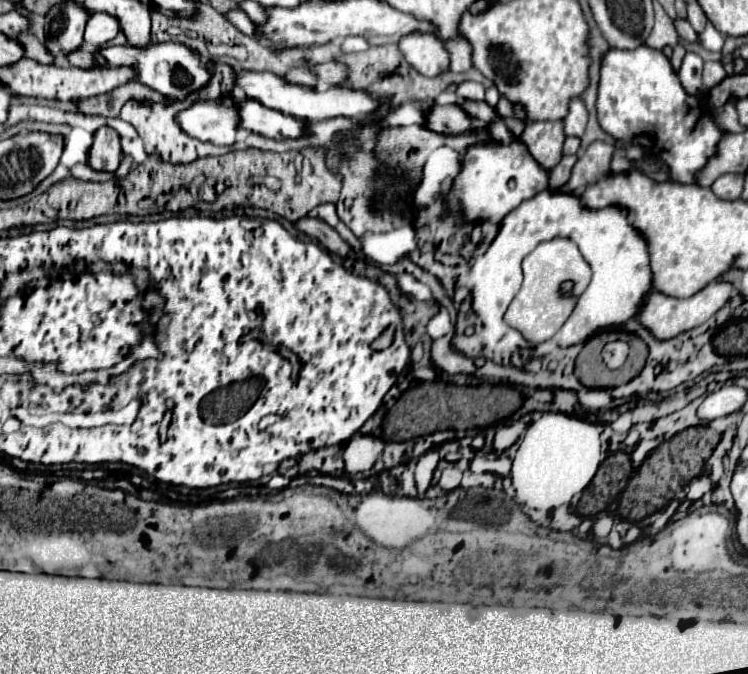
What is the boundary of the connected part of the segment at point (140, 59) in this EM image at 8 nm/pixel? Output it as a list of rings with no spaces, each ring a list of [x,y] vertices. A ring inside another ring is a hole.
[[[176,42],[150,44],[144,50],[136,50],[132,46],[108,46],[108,48],[98,48],[98,54],[104,56],[110,66],[136,66],[142,84],[176,100],[182,100],[188,92],[202,88],[210,80],[210,70],[208,70],[210,64],[196,52]]]

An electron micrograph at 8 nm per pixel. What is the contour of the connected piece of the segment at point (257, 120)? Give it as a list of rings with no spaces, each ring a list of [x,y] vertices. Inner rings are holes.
[[[234,92],[220,98],[220,102],[232,102],[238,110],[240,126],[258,134],[264,134],[268,138],[298,138],[302,134],[302,122],[280,114],[278,110],[268,110],[266,106],[260,106],[260,102],[246,98],[246,96],[234,96]]]

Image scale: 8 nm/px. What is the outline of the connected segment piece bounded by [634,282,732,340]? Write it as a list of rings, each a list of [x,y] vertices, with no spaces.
[[[710,282],[706,288],[702,288],[700,292],[696,292],[694,296],[690,296],[686,300],[664,296],[664,294],[652,290],[644,296],[644,302],[642,302],[642,306],[640,306],[640,310],[634,318],[644,328],[648,328],[650,334],[654,334],[656,340],[668,340],[668,338],[682,334],[684,330],[692,330],[692,328],[704,324],[710,316],[714,316],[728,302],[730,290],[732,290],[730,282]]]

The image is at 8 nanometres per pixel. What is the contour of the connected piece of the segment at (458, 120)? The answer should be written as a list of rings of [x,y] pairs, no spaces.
[[[432,104],[430,110],[426,112],[424,126],[440,134],[464,134],[470,132],[472,122],[458,104],[448,104],[448,106]]]

